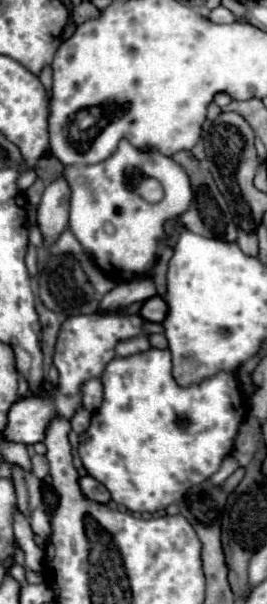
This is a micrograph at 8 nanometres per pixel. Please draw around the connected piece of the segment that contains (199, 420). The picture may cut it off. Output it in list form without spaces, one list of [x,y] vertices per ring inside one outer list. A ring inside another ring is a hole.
[[[148,349],[144,353],[136,353],[136,355],[130,355],[130,357],[116,357],[112,359],[102,377],[102,387],[104,387],[104,399],[102,399],[102,405],[100,409],[92,415],[92,421],[90,421],[90,427],[80,435],[80,443],[78,443],[78,455],[82,459],[82,465],[84,469],[88,471],[90,477],[94,477],[98,483],[102,483],[110,495],[112,495],[112,501],[118,503],[118,505],[124,505],[128,511],[138,511],[138,513],[156,513],[156,511],[164,511],[168,505],[174,505],[176,501],[180,501],[180,497],[192,487],[192,485],[198,485],[202,481],[206,481],[212,473],[218,471],[222,459],[232,451],[232,445],[234,445],[234,437],[236,437],[236,431],[238,431],[238,425],[242,423],[242,417],[238,415],[238,411],[234,409],[232,401],[244,401],[242,399],[242,393],[238,389],[238,381],[236,381],[236,375],[234,373],[218,373],[216,377],[210,377],[198,385],[192,385],[192,387],[178,387],[174,377],[172,377],[172,359],[170,359],[170,351],[168,349]]]

